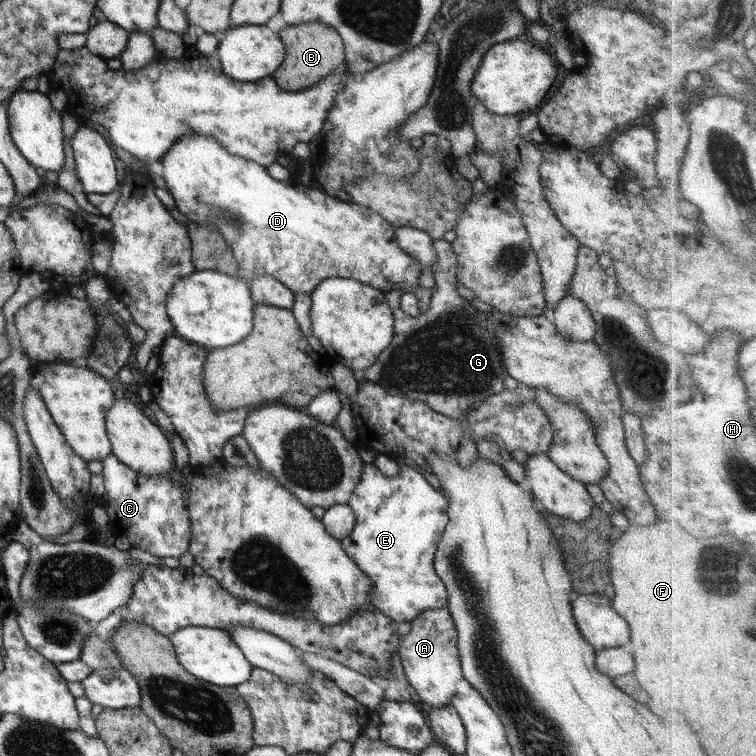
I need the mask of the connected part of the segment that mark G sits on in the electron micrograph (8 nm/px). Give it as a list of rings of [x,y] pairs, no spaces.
[[[433,239],[438,261],[433,270],[436,290],[428,309],[418,316],[394,308],[394,337],[380,353],[378,360],[363,371],[356,371],[357,380],[368,380],[382,386],[388,394],[420,400],[458,423],[466,420],[468,408],[480,404],[488,396],[504,390],[506,369],[502,365],[500,341],[486,317],[486,311],[476,310],[456,289],[457,255],[451,243]]]

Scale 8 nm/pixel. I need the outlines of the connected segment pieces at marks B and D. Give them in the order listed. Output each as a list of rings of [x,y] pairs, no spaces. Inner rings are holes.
[[[320,21],[287,25],[278,34],[285,46],[285,59],[273,72],[272,78],[286,91],[298,92],[313,87],[346,62],[342,37],[336,29]]]
[[[190,135],[180,137],[168,149],[168,152],[164,153],[161,158],[163,166],[163,179],[166,183],[166,190],[172,194],[178,210],[181,212],[186,223],[192,224],[213,224],[217,228],[217,232],[220,232],[227,244],[232,247],[234,257],[240,266],[238,271],[238,278],[244,279],[247,282],[253,280],[258,276],[268,275],[272,276],[278,281],[288,285],[288,288],[296,293],[311,293],[322,280],[326,280],[332,277],[348,277],[354,280],[359,280],[362,284],[368,284],[372,288],[380,289],[382,292],[390,292],[391,290],[399,290],[400,292],[414,293],[419,289],[419,277],[422,274],[422,264],[416,261],[412,256],[409,256],[400,245],[396,242],[395,226],[390,222],[384,220],[382,216],[379,216],[377,212],[372,211],[370,208],[359,206],[358,204],[351,204],[347,199],[339,199],[338,197],[329,196],[328,193],[322,192],[322,190],[315,190],[312,192],[300,192],[300,188],[296,186],[293,179],[288,181],[278,181],[268,173],[267,167],[258,164],[252,160],[244,159],[240,156],[231,155],[226,151],[224,146],[218,144],[218,139],[212,136],[206,135]]]

